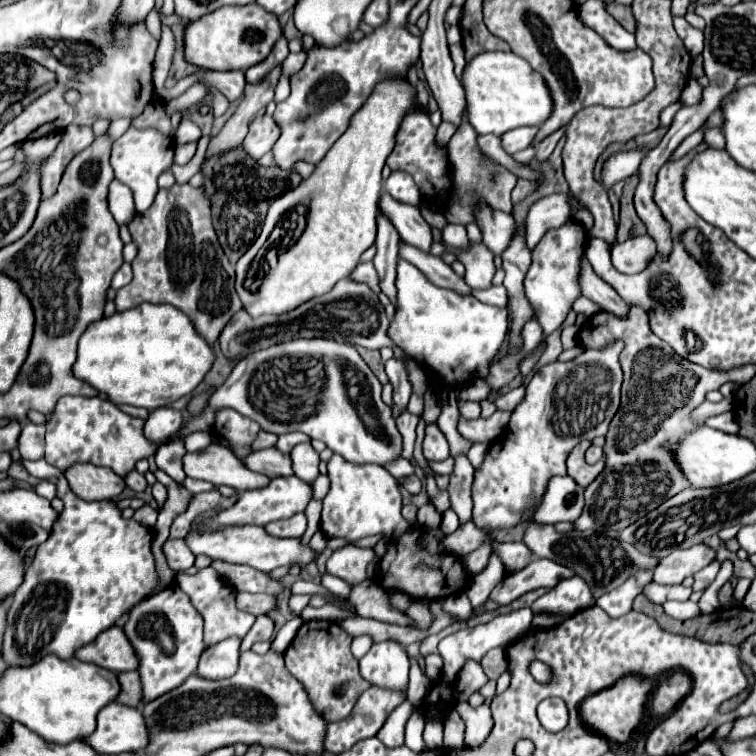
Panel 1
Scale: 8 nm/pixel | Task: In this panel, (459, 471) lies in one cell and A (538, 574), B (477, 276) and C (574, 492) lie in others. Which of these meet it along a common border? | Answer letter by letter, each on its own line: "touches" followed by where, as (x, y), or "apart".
A: apart
B: apart
C: apart

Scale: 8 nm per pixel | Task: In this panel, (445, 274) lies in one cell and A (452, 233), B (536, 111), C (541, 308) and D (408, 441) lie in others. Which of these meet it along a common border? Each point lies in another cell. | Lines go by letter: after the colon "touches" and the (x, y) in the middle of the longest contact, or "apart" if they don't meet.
A: apart
B: apart
C: apart
D: apart

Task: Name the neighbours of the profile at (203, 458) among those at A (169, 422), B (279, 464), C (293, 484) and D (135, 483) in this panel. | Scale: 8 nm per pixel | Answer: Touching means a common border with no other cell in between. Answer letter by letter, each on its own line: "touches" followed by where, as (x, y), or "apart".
A: apart
B: touches (254, 470)
C: touches (256, 488)
D: apart

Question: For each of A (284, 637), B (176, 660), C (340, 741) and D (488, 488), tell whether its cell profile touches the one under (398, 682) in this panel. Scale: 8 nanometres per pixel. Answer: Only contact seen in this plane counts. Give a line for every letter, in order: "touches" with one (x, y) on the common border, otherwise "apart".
A: apart
B: apart
C: touches (386, 689)
D: apart

